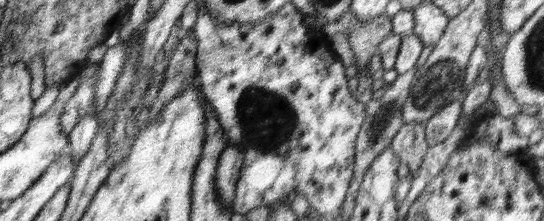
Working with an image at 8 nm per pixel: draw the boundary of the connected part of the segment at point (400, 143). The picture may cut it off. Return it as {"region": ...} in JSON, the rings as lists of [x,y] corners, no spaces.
{"region":[[[425,122],[404,123],[392,138],[390,147],[399,160],[410,167],[410,175],[415,176],[429,147],[425,138]]]}

